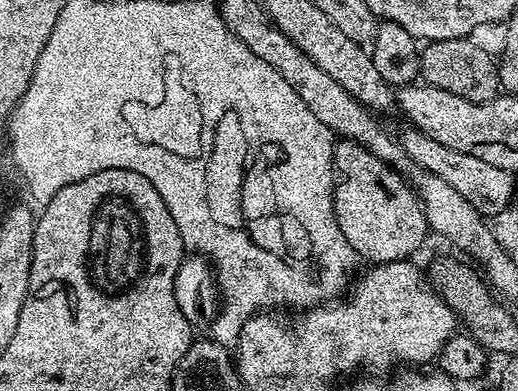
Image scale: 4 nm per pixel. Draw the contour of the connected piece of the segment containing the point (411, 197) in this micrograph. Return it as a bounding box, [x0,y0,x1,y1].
[332,139,430,266]

